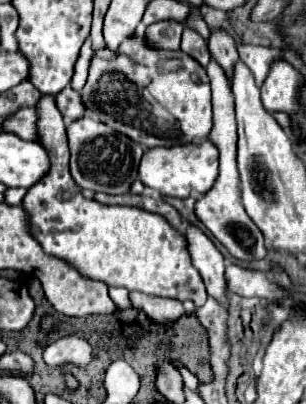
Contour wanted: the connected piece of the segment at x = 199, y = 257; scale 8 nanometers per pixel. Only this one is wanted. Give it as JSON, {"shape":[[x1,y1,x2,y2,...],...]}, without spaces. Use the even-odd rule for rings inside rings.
{"shape":[[187,223,185,229,185,239,189,247,191,261,195,269,201,273,207,293,213,295,223,307,227,307,227,297,225,297,225,261,223,255,217,251,213,241,195,225]]}

